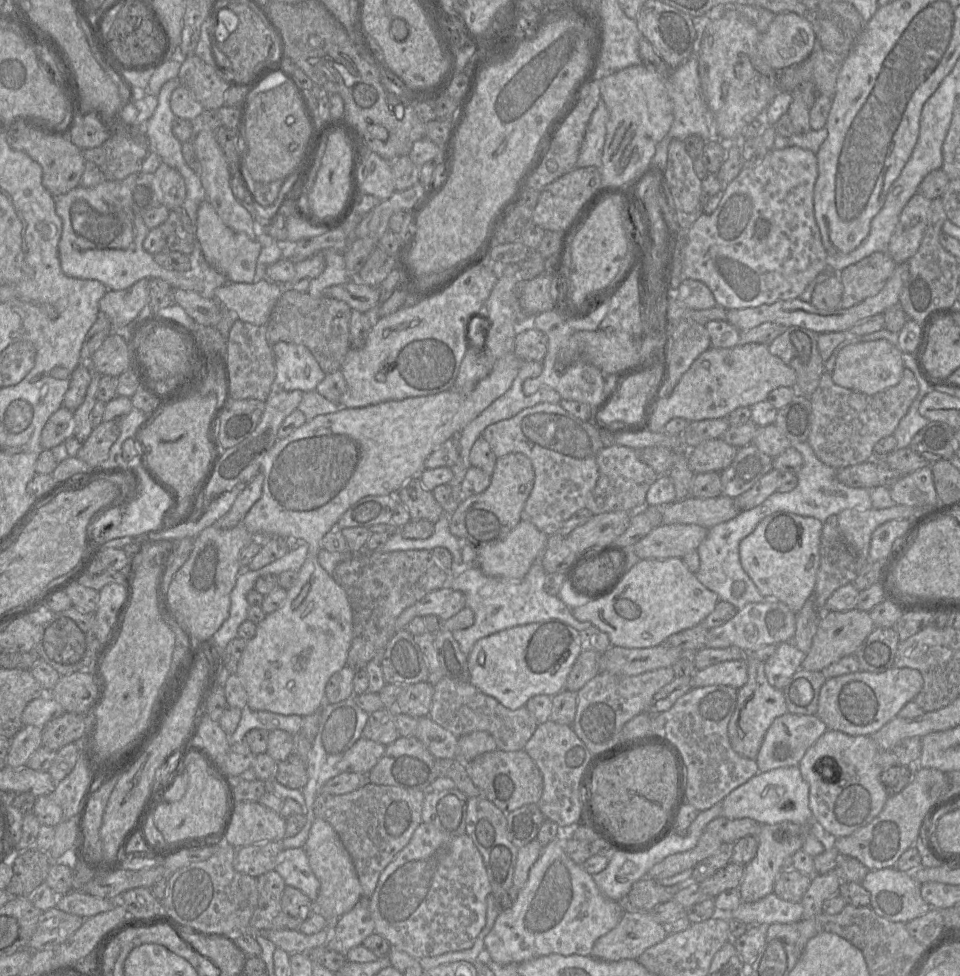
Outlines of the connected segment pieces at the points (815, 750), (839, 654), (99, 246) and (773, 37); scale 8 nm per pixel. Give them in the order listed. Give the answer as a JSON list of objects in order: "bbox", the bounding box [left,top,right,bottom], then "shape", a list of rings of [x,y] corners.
[{"bbox":[798,729,889,839],"shape":[[[828,729],[800,760],[798,767],[809,785],[814,829],[825,839],[849,836],[869,824],[882,811],[889,795],[880,780],[883,770],[875,762],[879,750],[871,736],[850,736]]]},{"bbox":[801,609,875,671],"shape":[[[852,609],[848,611],[820,612],[820,620],[809,652],[801,668],[808,671],[822,671],[847,655],[854,655],[875,628],[869,612]]]},{"bbox":[55,179,203,292],"shape":[[[105,179],[95,187],[78,186],[66,194],[55,197],[56,213],[62,220],[58,252],[63,273],[72,278],[97,280],[108,290],[115,291],[127,289],[141,279],[159,278],[174,289],[203,292],[203,283],[191,273],[190,269],[178,272],[172,268],[163,268],[155,262],[153,255],[144,249],[143,242],[150,229],[145,225],[140,213],[133,211],[120,197],[120,182]]]},{"bbox":[758,12,816,71],"shape":[[[782,12],[774,16],[767,31],[761,34],[758,51],[764,61],[775,71],[801,63],[813,51],[816,35],[812,25],[793,12]]]}]

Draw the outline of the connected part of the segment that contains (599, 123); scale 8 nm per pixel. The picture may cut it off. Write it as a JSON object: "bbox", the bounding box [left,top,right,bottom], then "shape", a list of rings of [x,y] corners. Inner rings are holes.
{"bbox":[576,99,608,169],"shape":[[[601,99],[586,127],[579,157],[576,162],[577,168],[595,166],[600,169],[602,167],[602,155],[608,119],[608,109]]]}

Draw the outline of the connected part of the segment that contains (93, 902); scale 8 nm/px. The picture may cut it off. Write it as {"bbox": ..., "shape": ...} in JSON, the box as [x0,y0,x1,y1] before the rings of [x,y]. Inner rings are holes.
{"bbox":[55,890,114,918],"shape":[[[71,890],[64,895],[58,895],[55,907],[66,913],[88,918],[111,910],[114,904],[109,899],[96,897],[79,890]]]}

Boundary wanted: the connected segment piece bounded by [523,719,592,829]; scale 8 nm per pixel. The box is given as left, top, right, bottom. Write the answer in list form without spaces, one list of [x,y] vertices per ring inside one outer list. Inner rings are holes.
[[[549,719],[545,723],[538,724],[523,750],[533,759],[543,777],[543,792],[537,805],[544,817],[556,822],[561,829],[577,823],[580,817],[579,780],[592,755],[585,743],[576,735],[571,726],[559,724]]]

